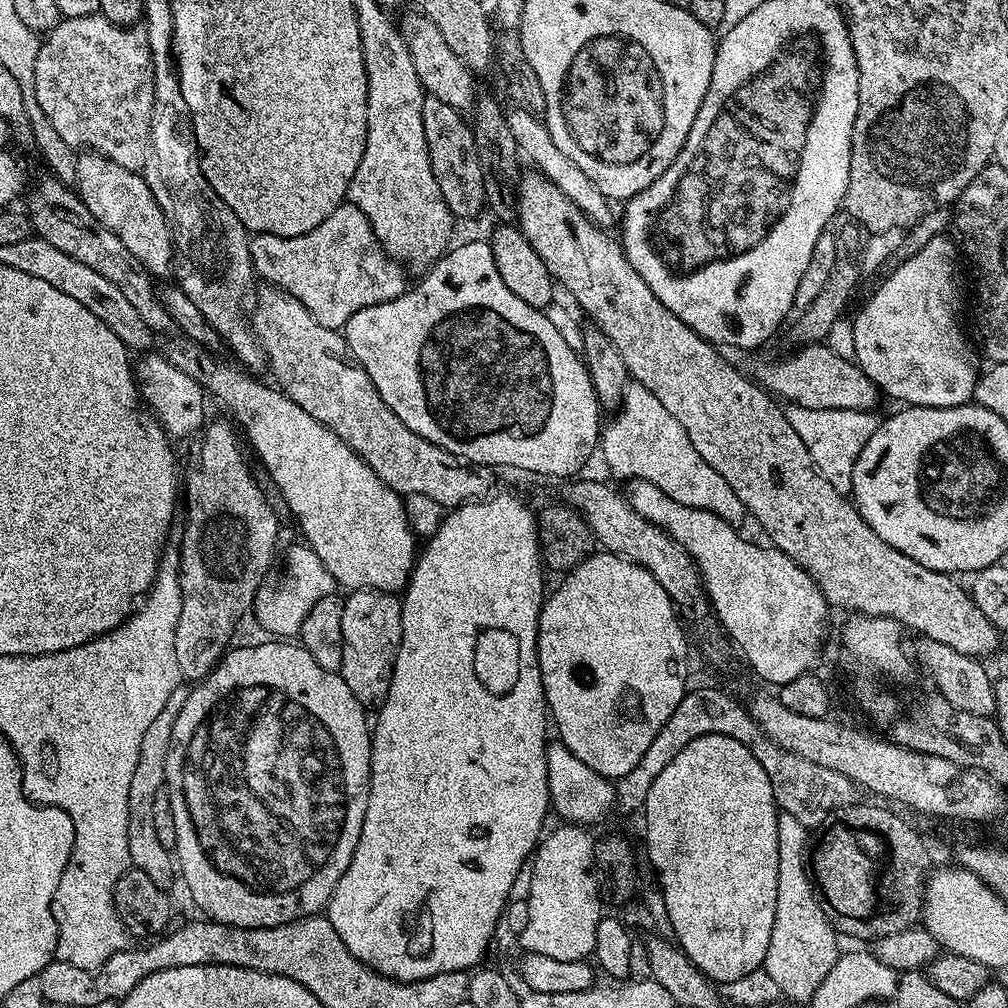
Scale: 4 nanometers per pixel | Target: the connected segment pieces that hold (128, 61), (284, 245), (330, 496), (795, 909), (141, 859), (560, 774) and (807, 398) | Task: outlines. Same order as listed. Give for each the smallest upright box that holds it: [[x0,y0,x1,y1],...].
[[34,14,154,172],[248,203,410,329],[167,343,418,593],[764,812,838,1006],[128,686,189,889],[546,742,617,826],[754,342,882,412]]

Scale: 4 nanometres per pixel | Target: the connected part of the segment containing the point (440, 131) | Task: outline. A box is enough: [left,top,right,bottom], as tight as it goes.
[422,95,486,217]

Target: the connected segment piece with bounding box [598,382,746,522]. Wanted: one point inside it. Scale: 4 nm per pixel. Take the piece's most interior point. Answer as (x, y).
(643, 441)

